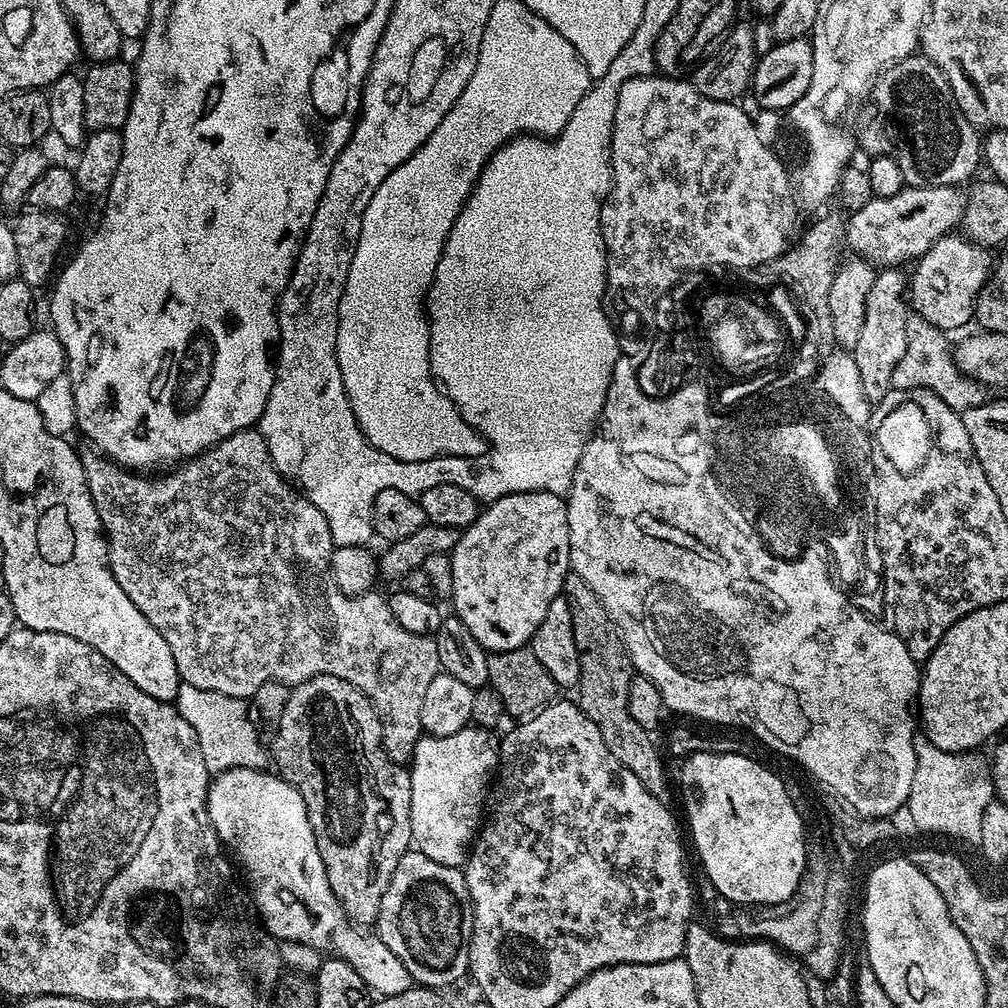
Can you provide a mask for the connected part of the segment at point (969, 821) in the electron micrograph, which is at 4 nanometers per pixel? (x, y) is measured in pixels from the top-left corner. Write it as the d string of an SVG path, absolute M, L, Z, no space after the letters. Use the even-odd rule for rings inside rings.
M923 734L914 738L916 765L914 766L914 782L910 786L910 794L906 812L912 815L912 820L920 828L928 832L945 832L948 836L957 836L960 840L979 841L982 830L982 810L994 799L992 778L989 767L977 760L974 754L961 754L938 750Z

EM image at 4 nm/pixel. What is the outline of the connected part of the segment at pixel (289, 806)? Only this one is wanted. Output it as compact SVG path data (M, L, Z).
M231 768L219 773L208 786L210 822L220 841L236 851L236 856L240 859L249 882L252 883L252 896L256 899L257 908L255 911L258 916L260 911L259 919L263 927L268 935L277 941L305 943L306 946L316 948L321 954L331 954L350 962L350 966L354 966L354 970L362 974L369 989L377 997L402 994L407 988L413 987L412 976L406 970L406 966L402 966L402 962L398 962L398 958L390 954L386 942L382 942L382 938L377 936L375 931L349 920L348 913L326 878L322 854L318 854L314 830L310 826L302 794L295 784L287 784L279 775L269 772L259 768Z

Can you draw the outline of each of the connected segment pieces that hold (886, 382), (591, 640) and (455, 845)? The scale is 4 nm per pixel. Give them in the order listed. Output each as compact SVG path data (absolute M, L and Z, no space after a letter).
M899 267L877 271L874 286L870 286L870 294L866 294L866 319L862 322L862 335L858 337L854 349L862 394L872 406L880 404L882 398L892 391L894 366L898 366L906 350L906 322L910 315L910 305L906 299L909 281L900 272L903 271Z
M569 571L564 580L563 593L570 602L570 618L574 621L574 642L580 651L580 680L588 680L588 696L578 696L580 709L602 730L602 742L610 746L610 754L646 786L646 790L660 794L664 788L664 760L656 749L653 737L634 718L626 706L626 694L634 675L632 660L624 649L624 642L612 623L602 598L590 590L586 578Z
M469 726L463 728L458 734L453 736L429 736L425 735L417 744L414 754L412 755L412 763L410 771L412 773L412 789L410 790L410 830L412 831L412 844L415 851L426 854L426 858L434 858L434 862L442 862L442 866L450 866L451 868L460 868L465 863L466 857L470 851L470 845L475 841L478 835L478 829L482 824L482 808L480 812L480 803L485 803L486 797L490 792L490 784L488 788L488 779L493 779L494 773L498 768L498 744L494 739L492 741L493 733L491 731Z

